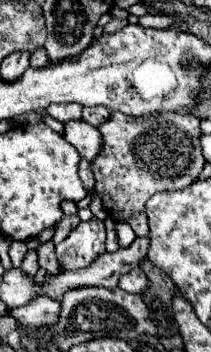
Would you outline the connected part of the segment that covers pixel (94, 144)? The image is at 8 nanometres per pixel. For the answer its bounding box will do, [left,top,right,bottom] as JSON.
[65,120,101,162]

